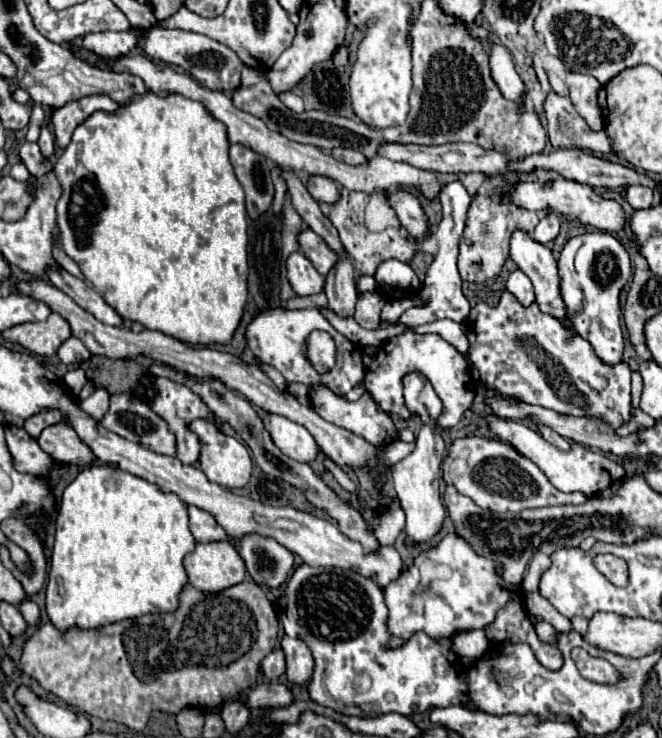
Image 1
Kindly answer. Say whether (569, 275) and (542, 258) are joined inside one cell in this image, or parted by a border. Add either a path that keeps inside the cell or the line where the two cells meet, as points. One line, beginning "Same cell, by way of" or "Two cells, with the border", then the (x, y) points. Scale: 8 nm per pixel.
Two cells, with the border (557, 258), (562, 301), (564, 301), (565, 303), (566, 315), (568, 315), (568, 319), (570, 319), (570, 321), (572, 322), (572, 326)

